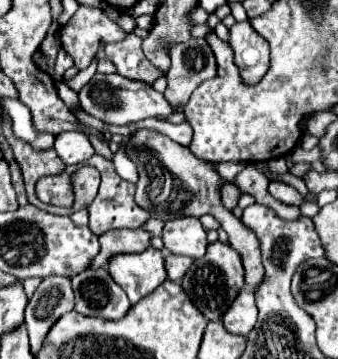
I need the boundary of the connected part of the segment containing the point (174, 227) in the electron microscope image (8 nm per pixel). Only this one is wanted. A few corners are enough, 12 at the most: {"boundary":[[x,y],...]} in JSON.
{"boundary":[[197,217],[167,221],[167,251],[203,257],[207,233]]}

